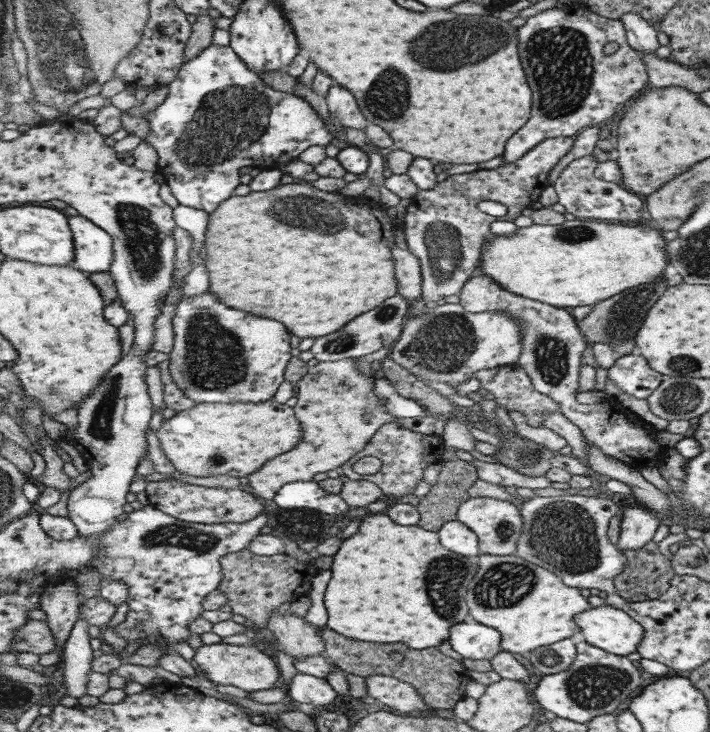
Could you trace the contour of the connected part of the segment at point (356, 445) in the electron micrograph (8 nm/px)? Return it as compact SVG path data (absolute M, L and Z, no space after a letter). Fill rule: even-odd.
M359 358L318 362L311 367L310 373L298 383L295 405L297 417L305 426L305 440L301 440L297 450L275 458L269 466L247 477L253 494L273 500L285 484L312 481L315 474L335 470L363 451L383 425L395 420L393 414L385 412L385 402L375 394L375 380L360 372Z

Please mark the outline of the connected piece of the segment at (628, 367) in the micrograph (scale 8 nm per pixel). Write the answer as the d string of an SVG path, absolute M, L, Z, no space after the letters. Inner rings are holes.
M636 353L616 358L607 370L607 379L613 381L620 391L635 398L646 399L664 378L665 376L649 368L647 361Z

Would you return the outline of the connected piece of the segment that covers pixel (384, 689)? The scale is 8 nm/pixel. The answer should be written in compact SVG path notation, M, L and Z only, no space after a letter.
M386 674L371 675L366 679L369 696L375 698L379 703L400 712L431 709L413 683Z

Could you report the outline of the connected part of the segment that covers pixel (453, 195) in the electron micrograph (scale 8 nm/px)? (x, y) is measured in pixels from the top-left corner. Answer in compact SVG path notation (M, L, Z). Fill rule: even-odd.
M574 137L548 138L541 142L539 146L533 148L523 160L517 160L513 164L502 164L496 169L481 169L472 173L462 173L451 175L443 182L437 182L433 190L423 190L413 197L412 203L408 206L408 211L404 216L402 227L405 233L406 244L410 252L413 252L422 263L422 290L423 297L418 302L410 306L410 317L421 317L427 309L441 303L447 296L461 294L469 280L479 272L479 266L484 258L484 247L490 240L492 234L489 231L491 220L508 220L513 222L523 214L525 208L530 208L541 198L541 192L549 186L549 174L553 168L559 164L560 160L567 156L573 148ZM483 200L495 200L507 207L507 214L503 217L494 218L489 214L479 211L479 202Z

